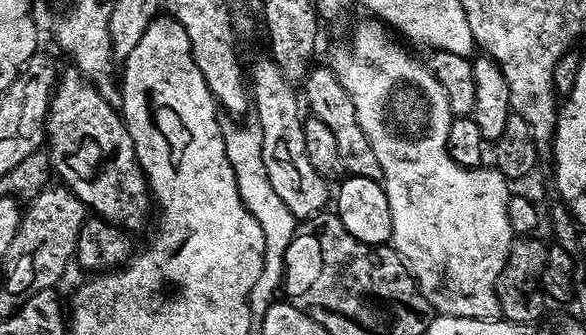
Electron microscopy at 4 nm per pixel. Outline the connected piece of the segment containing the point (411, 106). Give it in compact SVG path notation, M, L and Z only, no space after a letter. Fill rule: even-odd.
M369 19L362 21L350 33L350 46L347 49L338 49L334 58L328 61L329 68L334 70L338 81L348 91L352 103L356 107L356 119L360 119L360 127L364 127L364 135L368 135L368 143L372 143L372 151L376 151L376 159L380 159L382 168L382 187L388 195L388 207L392 207L392 247L402 256L407 269L418 283L418 290L428 299L431 310L443 317L463 317L464 319L495 319L501 314L502 308L496 295L496 285L500 279L500 271L504 271L504 263L508 259L510 249L516 240L516 234L512 223L508 223L508 205L512 196L511 186L506 176L493 167L479 167L465 169L457 165L452 155L446 149L448 147L448 131L450 124L454 122L455 115L450 109L450 97L440 87L440 83L434 77L429 64L417 61L402 45L397 45L390 38L391 30L381 20Z

